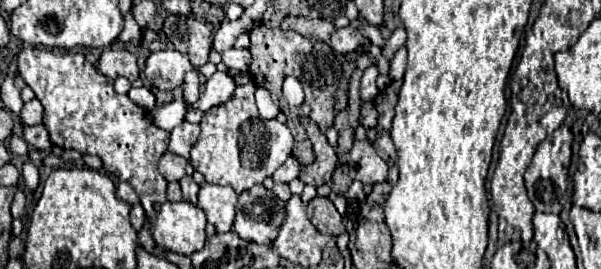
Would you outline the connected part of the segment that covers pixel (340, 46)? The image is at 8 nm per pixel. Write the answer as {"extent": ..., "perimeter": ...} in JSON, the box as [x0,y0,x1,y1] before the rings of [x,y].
{"extent":[329,27,363,53],"perimeter":[[[343,27],[343,29],[335,29],[331,39],[329,39],[329,47],[337,53],[351,53],[355,51],[359,45],[363,43],[363,35],[353,29],[353,27]]]}

